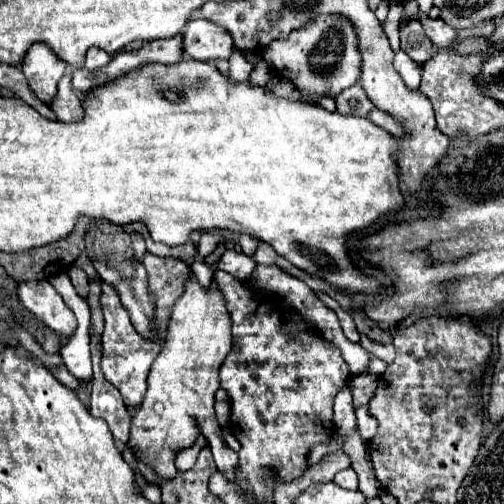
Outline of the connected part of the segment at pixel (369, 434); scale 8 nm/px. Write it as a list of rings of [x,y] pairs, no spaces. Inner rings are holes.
[[[360,406],[358,410],[356,410],[356,420],[358,420],[358,434],[360,434],[360,438],[364,440],[364,442],[370,442],[372,438],[374,438],[374,434],[376,434],[376,428],[378,428],[378,422],[376,422],[376,418],[370,414],[370,410],[368,410],[368,406]]]

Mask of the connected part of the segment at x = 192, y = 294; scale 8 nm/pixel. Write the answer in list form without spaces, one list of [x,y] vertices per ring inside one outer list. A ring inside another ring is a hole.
[[[196,280],[190,282],[172,310],[162,352],[154,360],[154,366],[148,374],[146,396],[130,426],[128,446],[136,450],[138,458],[146,458],[146,462],[150,462],[154,470],[162,474],[162,478],[172,478],[176,472],[174,450],[192,446],[196,436],[204,434],[212,446],[220,474],[224,474],[224,478],[232,484],[238,482],[238,454],[230,450],[222,440],[220,424],[216,422],[214,414],[214,392],[220,388],[218,368],[230,348],[230,316],[222,294],[216,288],[210,288],[206,292]]]

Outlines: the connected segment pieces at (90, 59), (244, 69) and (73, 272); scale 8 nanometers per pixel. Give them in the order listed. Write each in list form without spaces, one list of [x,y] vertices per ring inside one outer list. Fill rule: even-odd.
[[[90,48],[86,52],[86,64],[84,64],[84,68],[86,70],[100,70],[108,62],[110,62],[110,54],[108,52],[104,52],[100,48]]]
[[[234,52],[232,56],[230,56],[230,72],[228,72],[228,80],[232,82],[232,84],[242,84],[242,82],[248,82],[248,78],[250,78],[250,72],[252,72],[252,64],[250,62],[246,62],[244,60],[244,56],[242,54],[238,54],[238,52]]]
[[[70,268],[68,276],[70,276],[76,292],[78,292],[82,298],[86,298],[86,296],[88,296],[88,278],[86,278],[86,274],[84,274],[80,268]]]

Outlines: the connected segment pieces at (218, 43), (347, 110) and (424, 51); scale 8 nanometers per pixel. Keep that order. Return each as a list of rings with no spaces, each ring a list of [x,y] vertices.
[[[188,20],[182,36],[184,58],[210,62],[216,58],[228,58],[232,54],[232,38],[226,28],[210,24],[208,20]]]
[[[358,84],[344,90],[334,100],[336,100],[336,112],[340,112],[344,116],[362,116],[362,118],[366,118],[374,110],[374,104],[366,98],[366,94],[362,94],[362,88]]]
[[[410,20],[408,26],[400,29],[400,46],[420,65],[430,60],[430,56],[434,54],[434,44],[426,38],[422,24],[418,20]]]

